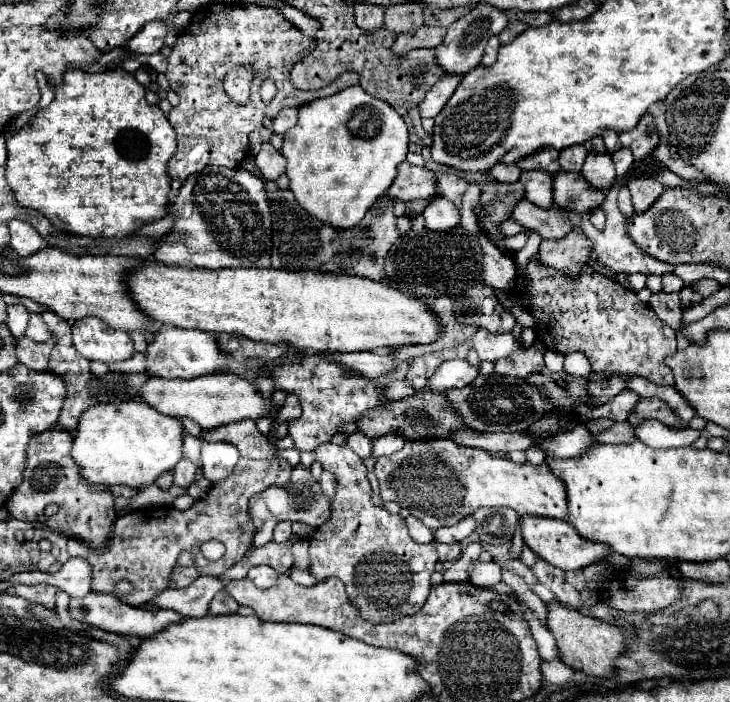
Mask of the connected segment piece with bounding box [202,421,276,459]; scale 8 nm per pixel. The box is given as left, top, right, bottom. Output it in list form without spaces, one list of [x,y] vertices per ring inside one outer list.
[[[242,421],[232,425],[222,425],[212,431],[202,431],[204,441],[226,441],[238,447],[242,457],[248,459],[270,459],[274,455],[274,445],[264,437],[262,445],[262,433],[258,431],[254,421]]]

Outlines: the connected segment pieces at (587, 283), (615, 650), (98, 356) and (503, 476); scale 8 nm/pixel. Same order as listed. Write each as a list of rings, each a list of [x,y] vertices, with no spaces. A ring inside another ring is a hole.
[[[534,255],[528,263],[528,267],[522,271],[526,277],[524,289],[516,293],[514,303],[522,305],[526,311],[532,313],[536,325],[536,337],[556,353],[574,353],[580,351],[588,357],[592,369],[600,373],[602,377],[614,377],[614,375],[640,375],[646,379],[652,379],[658,385],[674,385],[672,371],[664,365],[664,357],[672,355],[676,351],[676,335],[674,329],[668,327],[664,321],[656,317],[656,313],[638,301],[636,293],[626,291],[620,283],[614,279],[608,279],[596,271],[592,271],[586,263],[580,269],[578,277],[572,279],[564,271],[556,271],[550,267],[544,267],[538,261],[538,255]]]
[[[556,601],[546,605],[546,627],[554,635],[560,651],[560,659],[576,671],[582,671],[592,677],[614,675],[614,659],[624,651],[624,635],[616,625],[604,623],[600,619],[580,615],[576,609],[564,607]]]
[[[80,319],[80,323],[72,323],[74,347],[88,361],[116,363],[126,361],[134,355],[134,345],[128,333],[116,331],[108,327],[102,319]]]
[[[436,439],[436,441],[408,441],[398,453],[388,457],[380,457],[374,465],[374,473],[380,485],[380,499],[382,501],[396,501],[402,509],[408,509],[410,515],[420,519],[430,529],[440,529],[444,525],[456,525],[456,521],[468,517],[480,507],[510,507],[518,515],[538,515],[538,517],[552,517],[564,519],[568,515],[566,503],[566,487],[556,477],[546,463],[534,467],[530,463],[514,463],[506,457],[490,455],[482,449],[466,449],[456,445],[450,439]]]

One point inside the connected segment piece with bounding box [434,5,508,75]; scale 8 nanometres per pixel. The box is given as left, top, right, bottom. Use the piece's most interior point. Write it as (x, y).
(463, 47)

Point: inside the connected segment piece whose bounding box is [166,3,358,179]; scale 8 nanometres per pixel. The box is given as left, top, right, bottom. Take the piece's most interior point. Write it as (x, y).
(212, 130)

